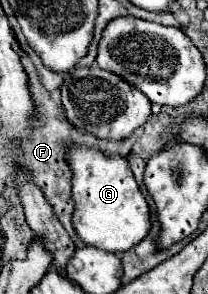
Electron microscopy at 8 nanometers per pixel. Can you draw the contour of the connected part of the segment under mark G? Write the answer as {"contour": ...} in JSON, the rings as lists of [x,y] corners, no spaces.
{"contour":[[[67,145],[65,161],[73,173],[73,227],[85,245],[111,253],[135,247],[149,231],[149,205],[139,191],[127,157],[107,155],[97,147]]]}

